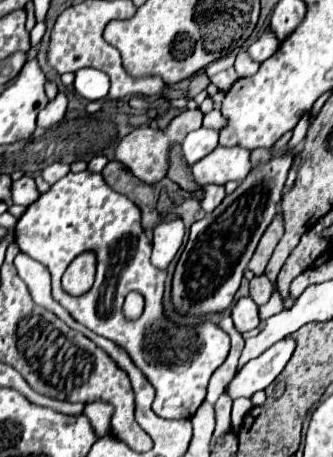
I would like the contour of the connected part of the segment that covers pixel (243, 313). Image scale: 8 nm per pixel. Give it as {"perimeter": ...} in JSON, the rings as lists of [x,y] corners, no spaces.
{"perimeter":[[[243,297],[239,299],[235,305],[233,305],[233,311],[231,311],[231,317],[233,317],[233,323],[235,323],[235,329],[239,333],[247,333],[247,331],[253,331],[259,327],[259,307],[255,305],[255,301],[251,297]]]}

